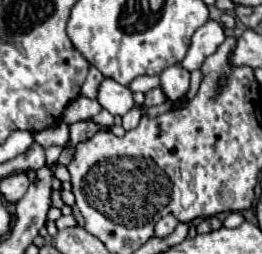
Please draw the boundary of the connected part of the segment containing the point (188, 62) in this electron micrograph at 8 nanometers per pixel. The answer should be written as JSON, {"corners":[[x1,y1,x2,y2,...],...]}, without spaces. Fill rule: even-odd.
{"corners":[[210,19,206,25,202,25,200,29,194,31,194,37,190,41,190,47,188,47,188,53,186,53,186,57,178,65,182,65,188,71,200,69,204,59,210,57,224,39,226,37,224,37,222,25,218,21]]}

